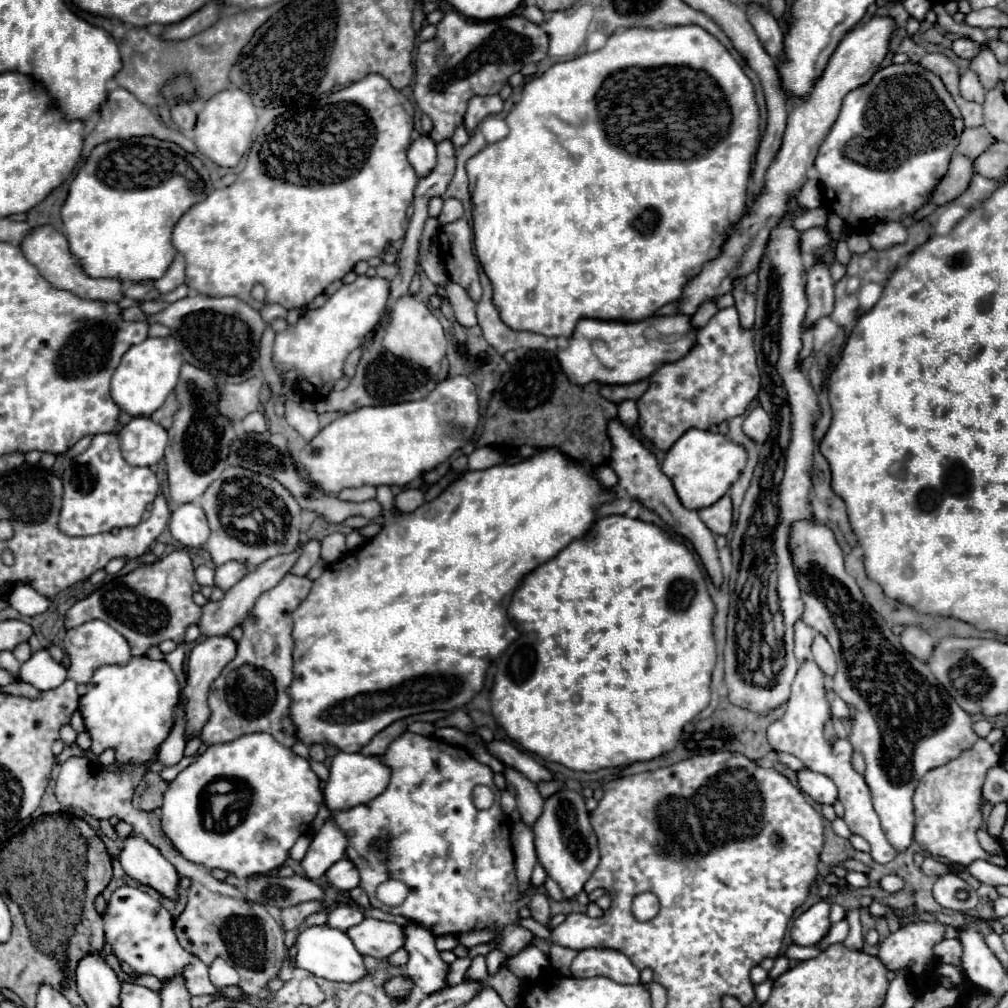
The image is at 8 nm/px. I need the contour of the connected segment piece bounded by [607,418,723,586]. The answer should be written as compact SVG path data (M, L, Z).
M619 418L609 420L607 432L609 432L609 438L611 438L611 442L613 442L613 452L611 452L609 468L613 468L615 474L619 476L619 486L621 486L623 490L627 490L633 498L637 498L643 506L655 510L671 528L679 530L685 538L689 538L689 540L693 542L697 554L701 556L701 562L703 562L703 566L707 568L707 572L709 572L713 584L719 586L719 584L723 582L723 572L721 572L721 566L719 566L719 558L717 558L717 548L715 548L715 536L713 536L713 532L701 522L701 518L699 518L699 514L697 514L695 510L687 510L687 508L681 504L681 500L679 500L679 496L677 496L677 492L675 492L675 488L673 488L673 482L661 472L661 466L659 466L655 454L653 454L643 442L639 442L639 440L631 434L631 430L629 430L625 424L621 424Z

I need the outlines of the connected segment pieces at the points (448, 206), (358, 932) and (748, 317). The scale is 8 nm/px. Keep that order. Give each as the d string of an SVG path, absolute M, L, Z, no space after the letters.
M447 198L445 204L443 204L443 210L439 214L441 226L449 224L449 222L455 222L459 218L463 218L463 204L457 198Z
M365 916L365 920L357 926L351 926L345 932L355 948L363 956L373 958L387 958L395 950L403 946L403 928L393 922L375 920L371 916Z
M735 278L733 280L733 298L735 298L735 308L739 310L741 326L751 328L755 322L755 294L749 294L745 290L745 278Z

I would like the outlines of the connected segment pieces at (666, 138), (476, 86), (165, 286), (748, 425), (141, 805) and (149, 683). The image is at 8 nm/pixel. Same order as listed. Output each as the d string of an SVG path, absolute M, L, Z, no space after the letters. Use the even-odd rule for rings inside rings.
M673 26L667 30L627 28L623 34L611 34L601 50L559 62L545 74L527 82L521 100L505 122L509 124L509 134L475 154L475 158L467 162L467 174L477 178L471 192L475 252L485 274L491 278L495 306L503 310L503 322L515 326L515 330L535 330L537 334L571 338L581 318L625 322L649 318L667 302L681 298L685 284L701 272L705 262L715 260L721 254L729 230L743 218L751 160L759 148L759 108L753 82L729 50L701 26ZM653 72L661 74L651 78Z
M449 10L445 18L437 24L437 34L433 40L421 42L415 58L415 88L413 96L421 112L433 120L431 140L451 140L457 126L463 122L467 102L473 96L499 94L509 76L519 72L525 64L537 64L547 56L549 36L545 30L523 16L505 16L489 22L465 20L459 12ZM437 48L443 48L449 56L447 66L435 62Z
M177 254L175 260L173 260L173 264L167 268L165 276L155 282L155 288L157 288L161 294L167 294L167 292L175 290L177 286L181 286L183 280L185 280L185 262L183 262L183 256Z
M755 406L745 416L743 432L749 438L753 438L757 444L763 444L763 438L767 438L767 430L771 430L771 418L769 418L769 414L761 406Z
M147 772L135 790L133 806L139 810L157 810L163 804L165 790L167 782L163 782L157 772Z
M133 656L127 666L119 666L119 664L101 666L91 678L91 682L87 684L87 694L79 700L79 712L83 714L85 726L89 728L93 738L91 752L101 754L107 748L115 748L117 762L141 764L151 760L155 750L161 746L161 742L167 738L167 734L173 728L177 702L179 702L179 682L165 660L155 662L147 656Z

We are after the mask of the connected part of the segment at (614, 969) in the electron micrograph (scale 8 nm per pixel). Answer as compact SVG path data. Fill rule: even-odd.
M581 950L571 964L571 976L607 976L617 984L641 984L639 970L625 954L619 954L615 950Z

